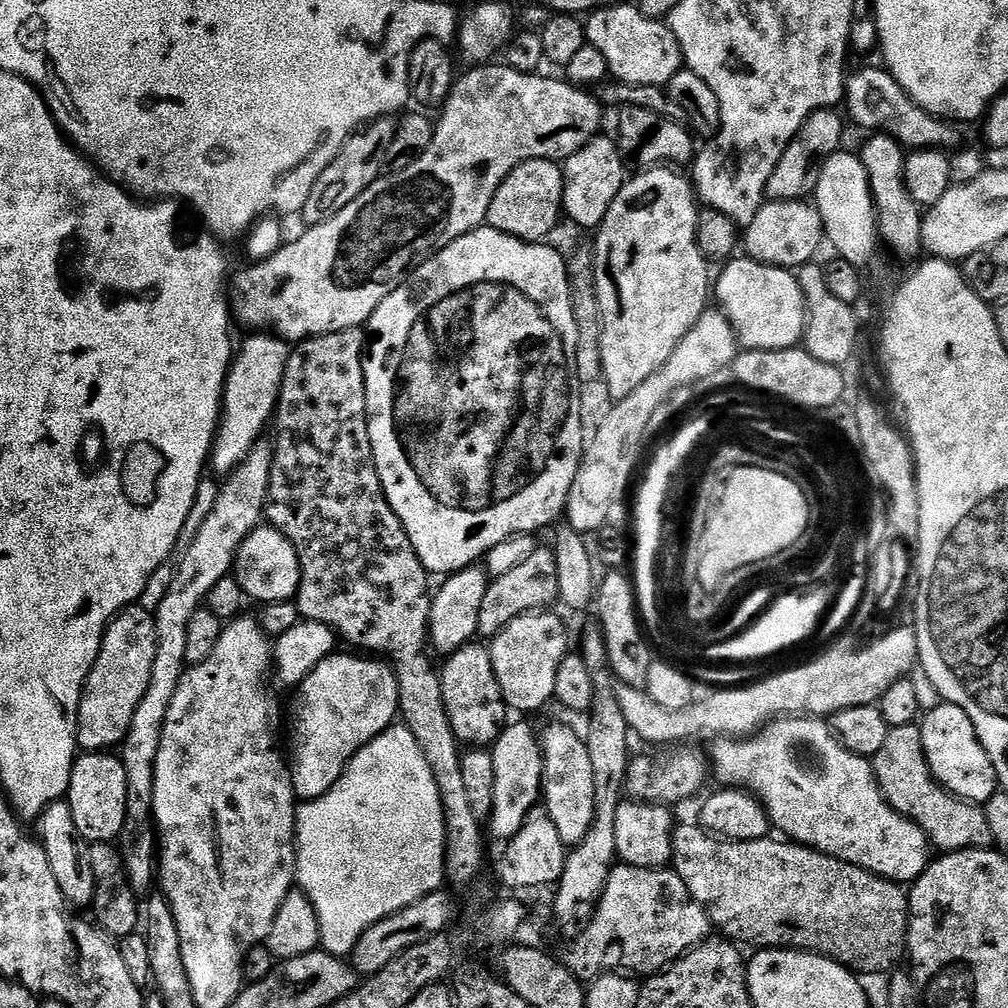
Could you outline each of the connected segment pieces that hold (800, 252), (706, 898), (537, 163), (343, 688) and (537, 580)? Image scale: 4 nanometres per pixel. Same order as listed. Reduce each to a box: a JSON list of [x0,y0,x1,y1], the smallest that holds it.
[[742,199,825,270],[671,823,909,974],[487,160,564,242],[290,654,400,802],[478,546,559,638]]

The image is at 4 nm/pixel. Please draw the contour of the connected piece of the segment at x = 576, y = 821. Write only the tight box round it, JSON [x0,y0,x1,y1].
[539,724,594,846]

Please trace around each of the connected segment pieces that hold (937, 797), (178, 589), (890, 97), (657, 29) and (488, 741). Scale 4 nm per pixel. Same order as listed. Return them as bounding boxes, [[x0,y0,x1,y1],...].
[[871,723,992,853],[122,442,273,766],[843,67,962,150],[584,3,684,88],[439,642,506,746]]

